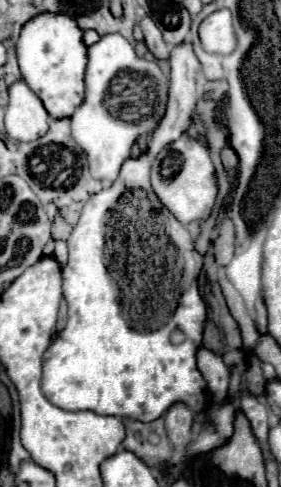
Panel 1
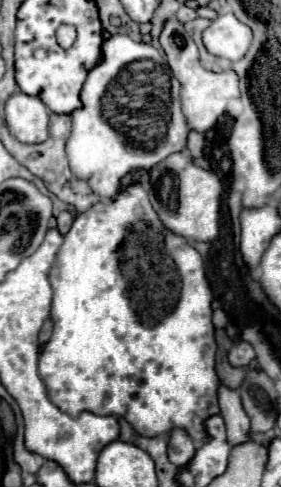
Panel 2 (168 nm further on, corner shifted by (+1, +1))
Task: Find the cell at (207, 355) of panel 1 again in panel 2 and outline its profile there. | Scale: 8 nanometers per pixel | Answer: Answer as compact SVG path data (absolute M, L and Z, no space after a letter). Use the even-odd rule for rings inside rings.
M220 387L220 409L224 415L224 423L226 423L226 441L232 447L236 447L238 443L246 443L246 439L252 439L250 433L250 419L242 407L240 395L232 389Z

